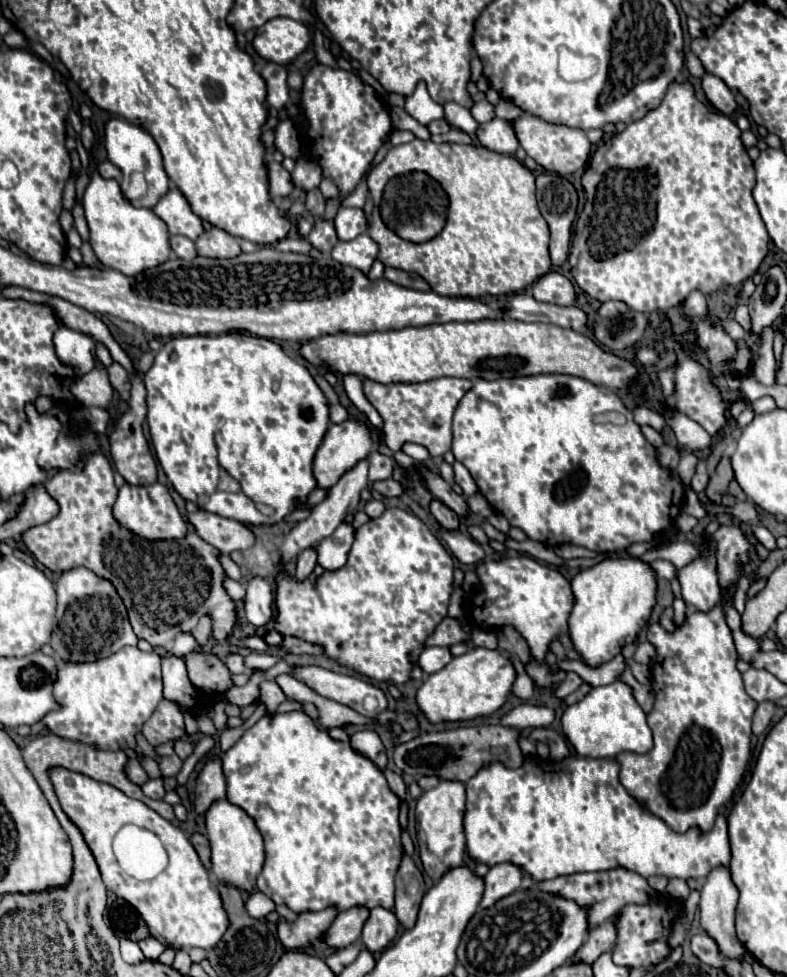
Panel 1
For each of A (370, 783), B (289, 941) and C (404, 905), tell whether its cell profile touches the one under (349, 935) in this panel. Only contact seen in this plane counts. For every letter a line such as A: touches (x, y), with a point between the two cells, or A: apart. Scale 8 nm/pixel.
A: touches (354, 906)
B: touches (329, 926)
C: apart

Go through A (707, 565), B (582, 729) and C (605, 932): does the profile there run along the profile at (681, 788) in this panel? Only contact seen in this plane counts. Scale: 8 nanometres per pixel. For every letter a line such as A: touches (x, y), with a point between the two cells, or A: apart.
A: touches (706, 611)
B: touches (646, 751)
C: apart

